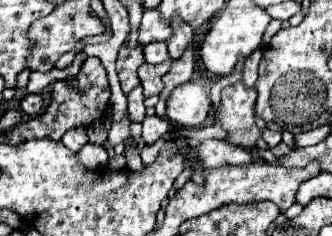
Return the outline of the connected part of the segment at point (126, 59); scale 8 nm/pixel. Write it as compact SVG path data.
M123 44L121 50L119 50L119 58L117 58L117 74L119 74L121 88L123 88L125 94L129 94L139 84L137 68L141 64L143 64L143 50L141 50L141 46L131 50L131 48L127 48Z

